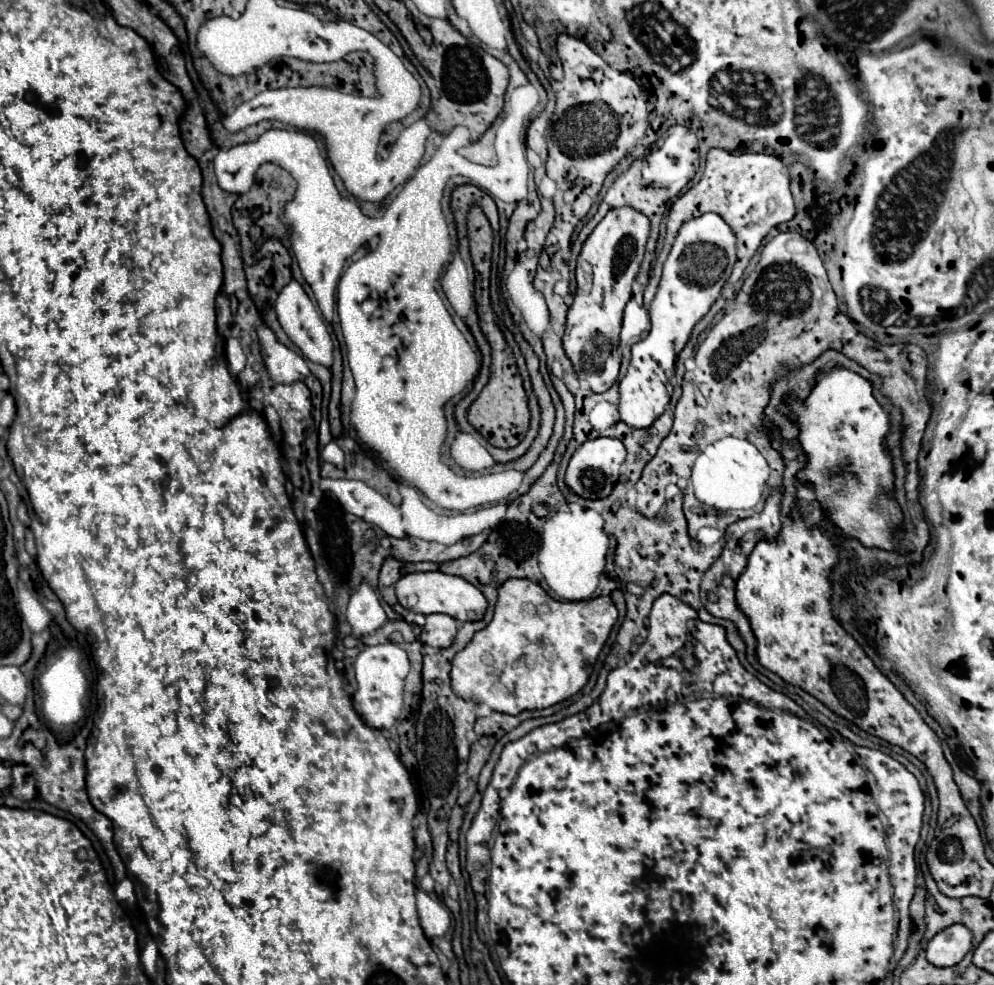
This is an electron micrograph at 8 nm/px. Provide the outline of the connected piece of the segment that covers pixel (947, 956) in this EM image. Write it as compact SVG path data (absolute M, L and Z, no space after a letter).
M950 925L934 935L926 947L926 957L932 965L952 967L972 949L972 931L964 925Z

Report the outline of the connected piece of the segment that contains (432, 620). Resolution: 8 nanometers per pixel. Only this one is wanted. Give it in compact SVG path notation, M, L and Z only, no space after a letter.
M426 615L426 625L422 629L420 641L430 647L450 647L456 637L456 619L450 615Z

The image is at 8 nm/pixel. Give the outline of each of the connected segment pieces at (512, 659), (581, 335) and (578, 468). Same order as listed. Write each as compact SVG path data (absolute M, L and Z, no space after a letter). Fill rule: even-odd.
M508 579L498 589L498 603L488 627L478 631L472 641L454 655L450 671L452 691L462 699L486 703L490 709L508 715L518 715L524 709L544 709L564 701L586 685L616 619L618 611L608 595L590 601L558 601L530 579Z
M632 207L610 209L584 241L576 261L578 289L574 295L574 303L568 309L564 351L572 361L576 375L582 381L586 381L588 387L596 393L604 393L618 379L620 371L618 341L620 341L622 313L632 295L630 289L632 281L644 259L648 233L650 233L650 219L644 213ZM584 265L590 265L592 271L590 285L584 285Z
M598 437L592 441L582 443L566 469L566 485L580 497L584 499L602 499L608 497L610 491L614 489L618 475L620 475L620 467L626 459L626 449L622 445L620 439L610 439L610 437Z

